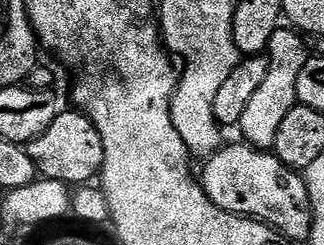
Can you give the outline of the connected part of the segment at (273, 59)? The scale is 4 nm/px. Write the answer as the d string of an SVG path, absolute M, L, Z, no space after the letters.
M280 28L272 36L268 51L268 76L264 76L264 84L252 95L248 108L244 108L244 116L240 123L240 131L245 145L255 146L258 150L273 151L276 144L276 132L280 132L280 123L284 116L292 112L298 97L296 96L296 80L300 76L300 68L304 68L308 57L308 42L297 29Z

